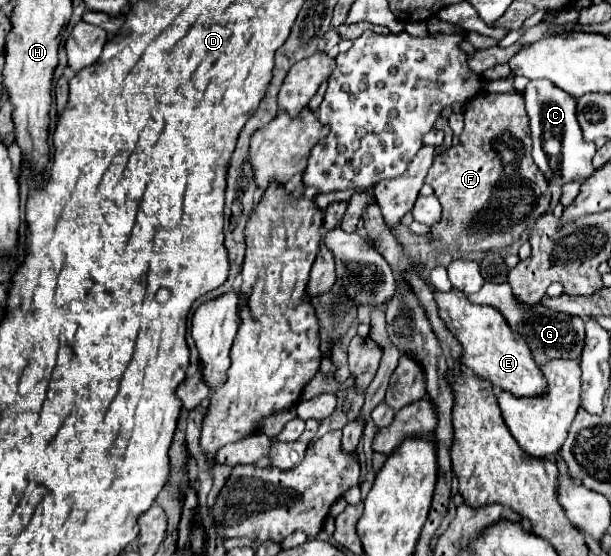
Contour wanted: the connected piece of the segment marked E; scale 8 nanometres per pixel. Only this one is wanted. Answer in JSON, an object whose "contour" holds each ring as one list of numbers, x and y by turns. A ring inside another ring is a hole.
{"contour":[[450,290,446,294,436,292,434,300,438,306,438,316,462,346,462,364,466,364,466,368,516,396,544,394,546,380,538,364,532,360,528,342,510,330,508,322,502,318,502,314,498,314,498,310,472,304,466,294,458,294,458,290]]}

